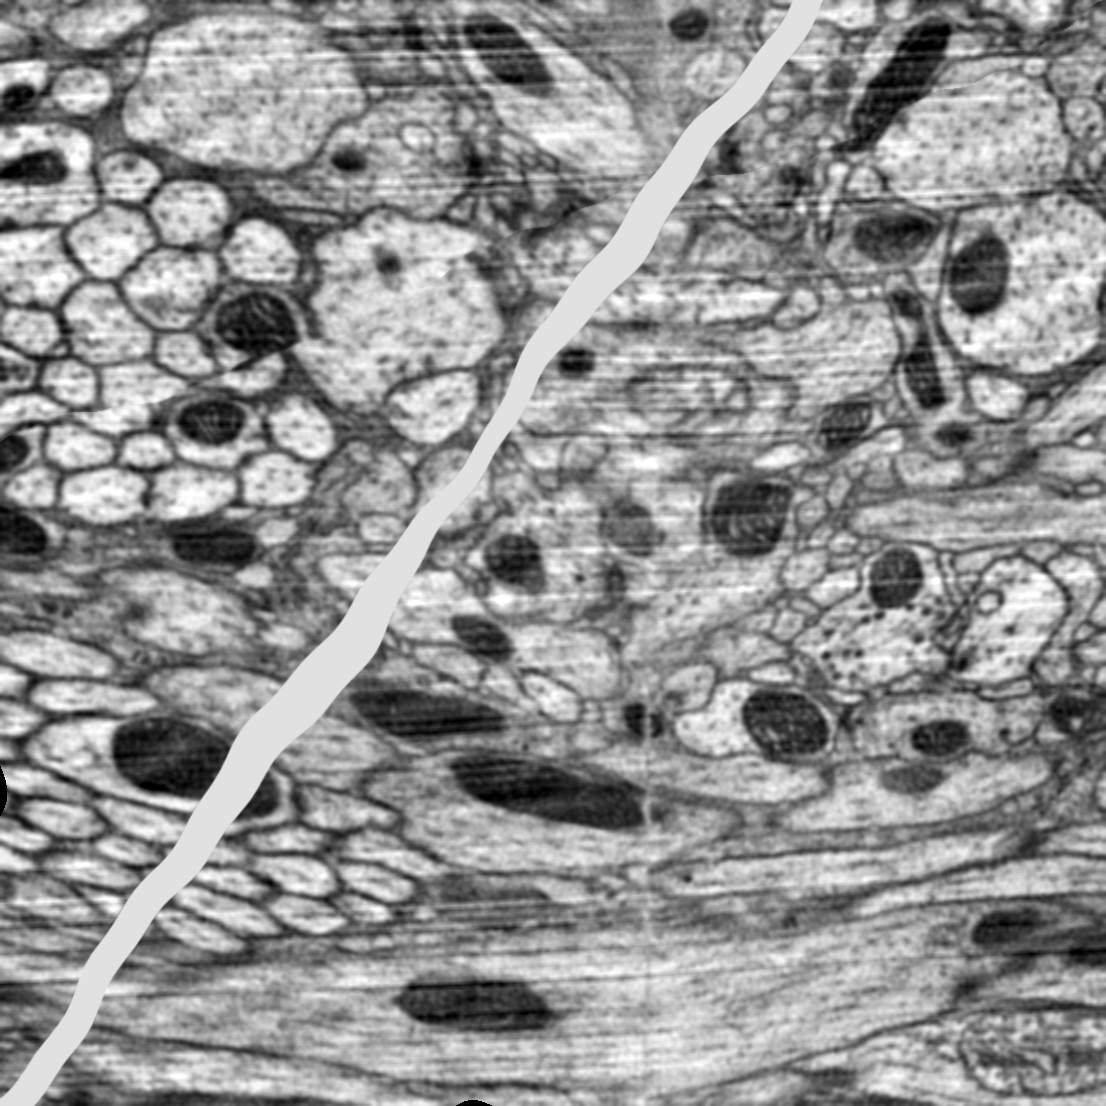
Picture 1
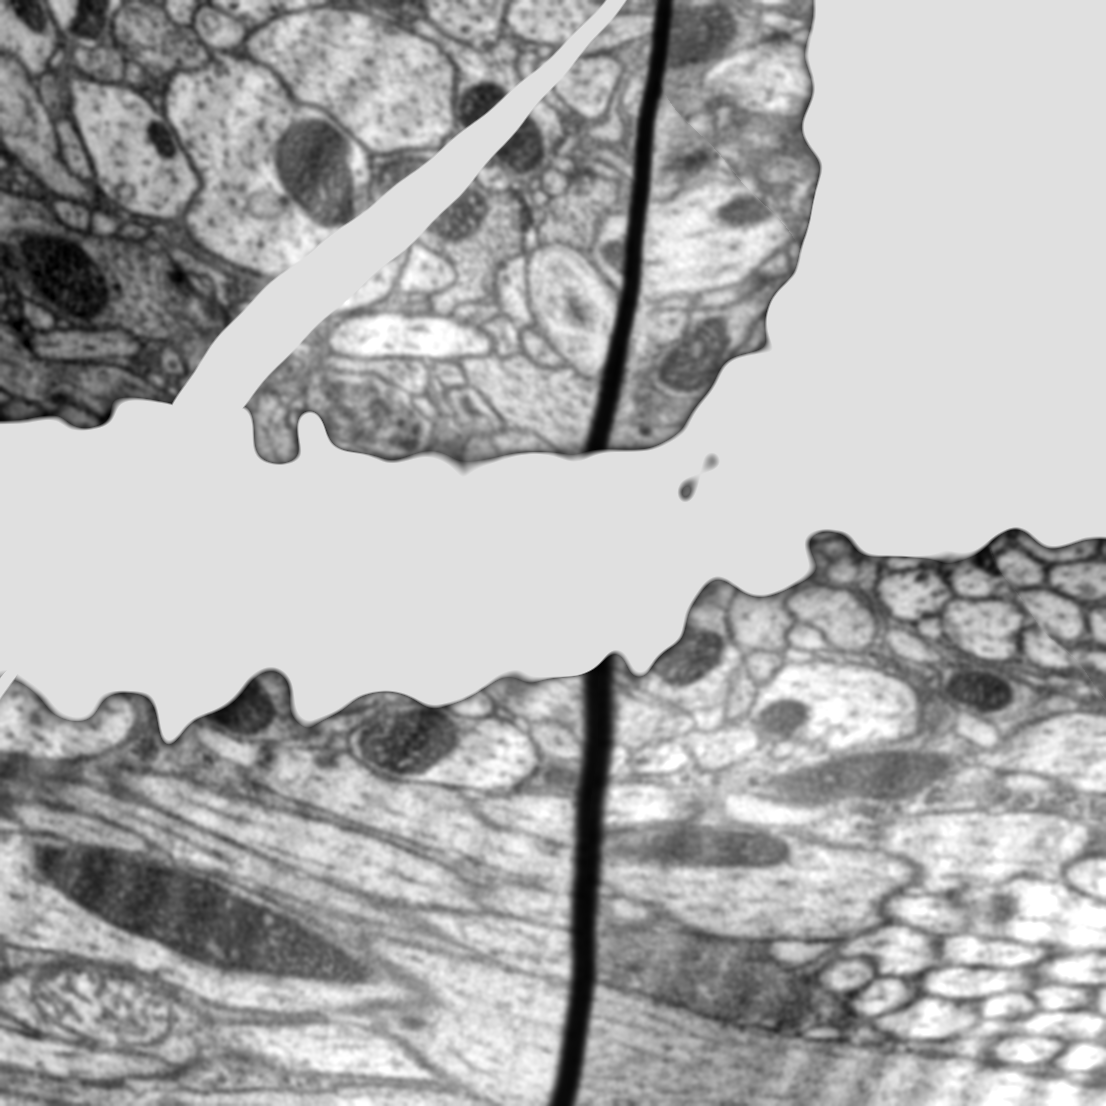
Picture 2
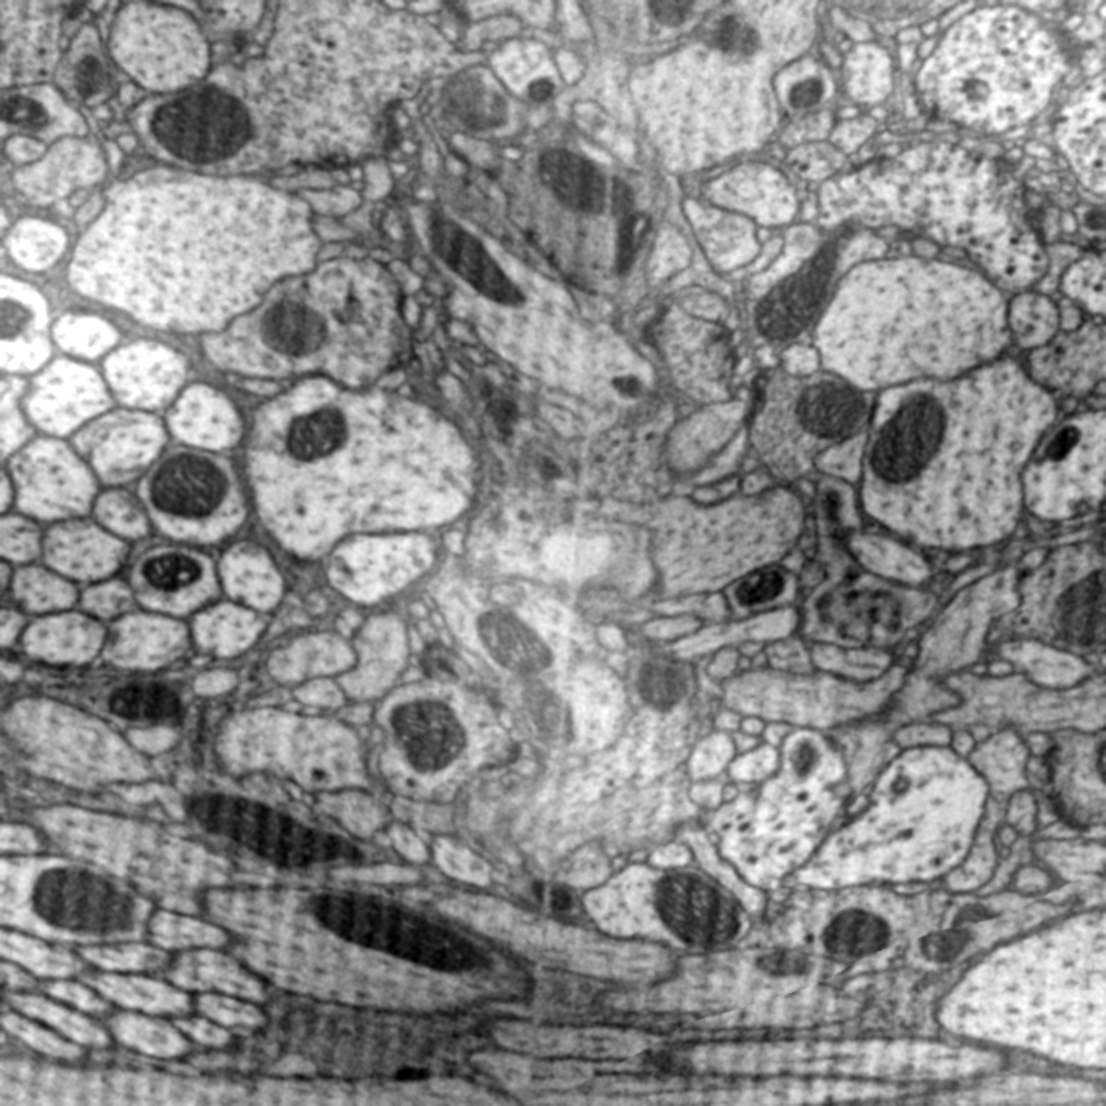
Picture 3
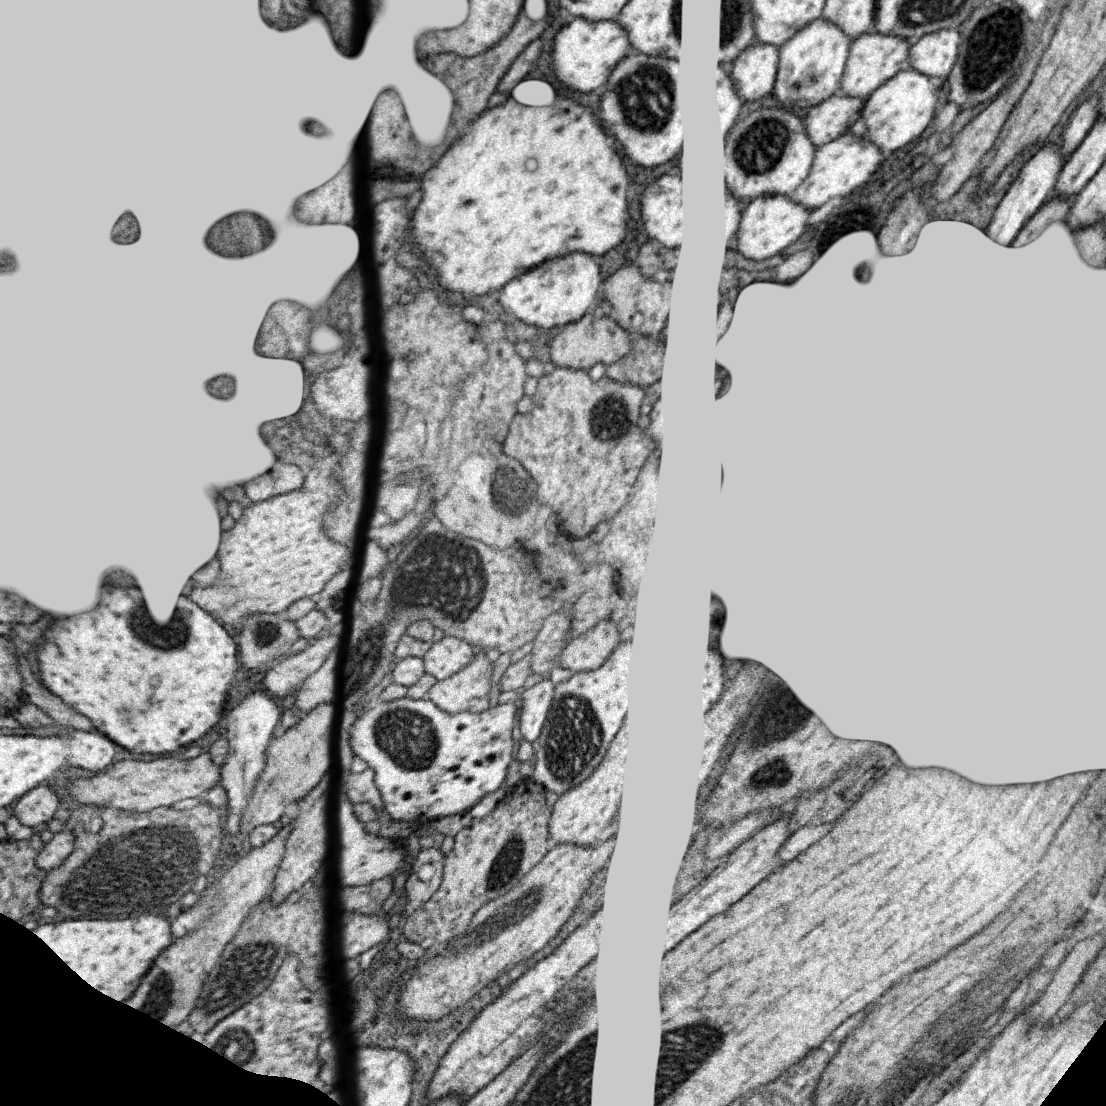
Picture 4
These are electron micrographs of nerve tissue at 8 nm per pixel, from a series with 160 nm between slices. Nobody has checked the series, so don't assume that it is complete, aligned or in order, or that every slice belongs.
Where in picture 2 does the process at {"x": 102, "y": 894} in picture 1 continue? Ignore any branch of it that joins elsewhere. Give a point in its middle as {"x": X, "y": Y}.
{"x": 1089, "y": 1056}

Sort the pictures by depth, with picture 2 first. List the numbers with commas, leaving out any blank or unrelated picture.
2, 3, 1, 4

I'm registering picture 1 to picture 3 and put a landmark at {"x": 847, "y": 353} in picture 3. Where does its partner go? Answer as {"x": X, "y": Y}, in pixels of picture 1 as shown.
{"x": 911, "y": 172}

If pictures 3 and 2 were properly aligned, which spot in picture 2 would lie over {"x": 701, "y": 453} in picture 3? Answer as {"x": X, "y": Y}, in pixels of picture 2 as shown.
{"x": 566, "y": 302}

